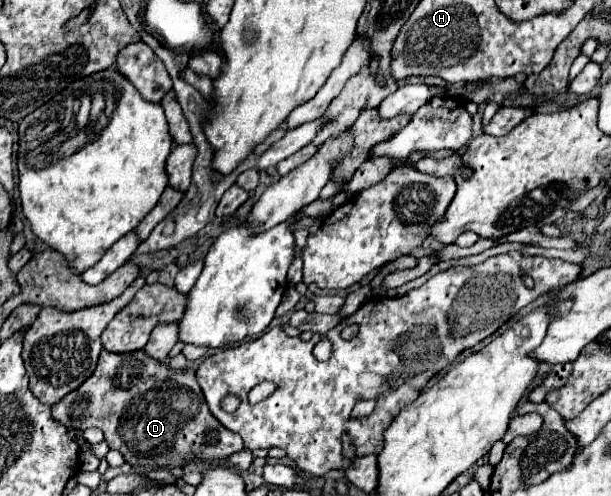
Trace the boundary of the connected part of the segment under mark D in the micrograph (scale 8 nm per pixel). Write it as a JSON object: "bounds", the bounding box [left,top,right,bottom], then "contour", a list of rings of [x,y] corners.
{"bounds":[50,349,244,471],"contour":[[[138,349],[136,353],[118,353],[118,355],[102,351],[94,373],[78,389],[62,397],[62,401],[52,405],[50,409],[52,409],[52,417],[66,427],[78,431],[86,431],[88,427],[102,429],[108,447],[120,451],[134,469],[144,469],[144,471],[176,469],[176,467],[184,469],[190,461],[226,459],[244,447],[240,435],[228,431],[224,425],[220,425],[220,421],[216,421],[216,417],[212,417],[192,369],[182,369],[182,371],[170,369],[166,363],[148,357],[144,349]]]}

